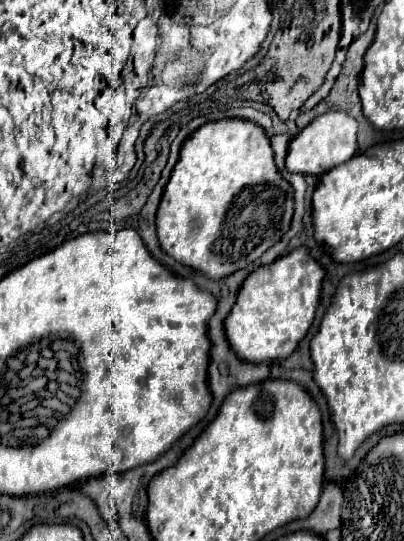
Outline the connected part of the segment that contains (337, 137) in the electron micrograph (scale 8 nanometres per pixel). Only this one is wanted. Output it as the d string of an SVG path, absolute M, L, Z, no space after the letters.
M330 111L316 117L316 121L312 121L296 135L296 139L292 139L286 157L286 169L302 175L316 175L316 177L324 175L326 171L346 163L356 155L356 131L358 121L348 113Z

